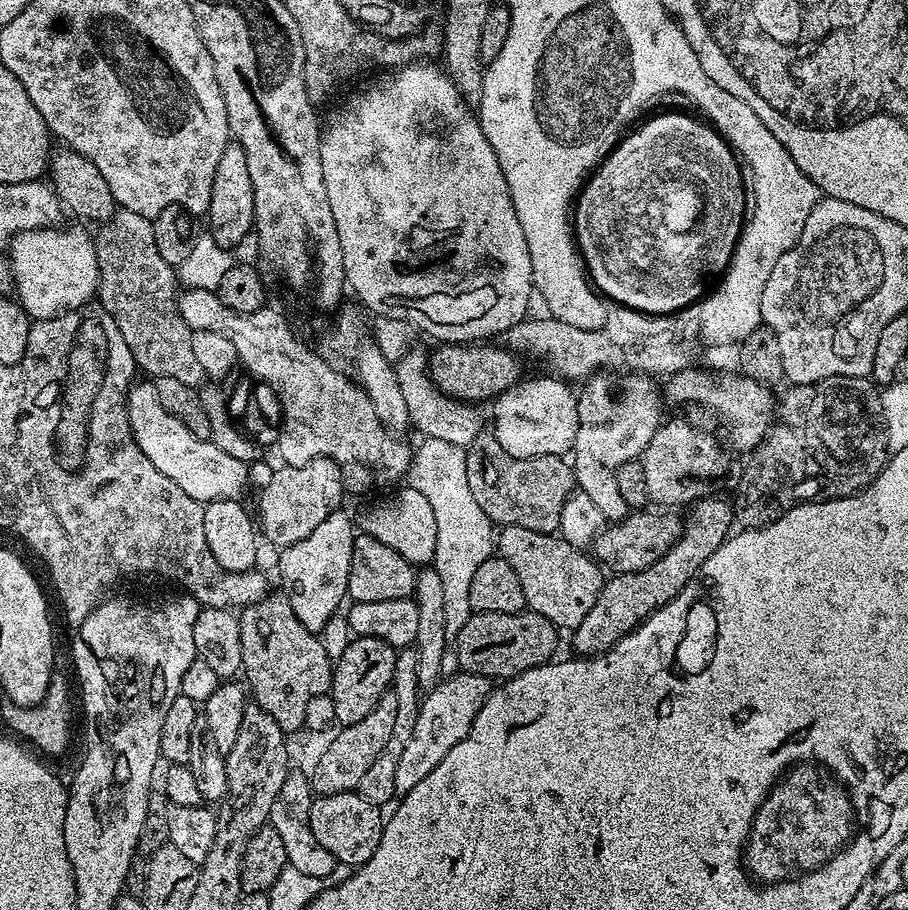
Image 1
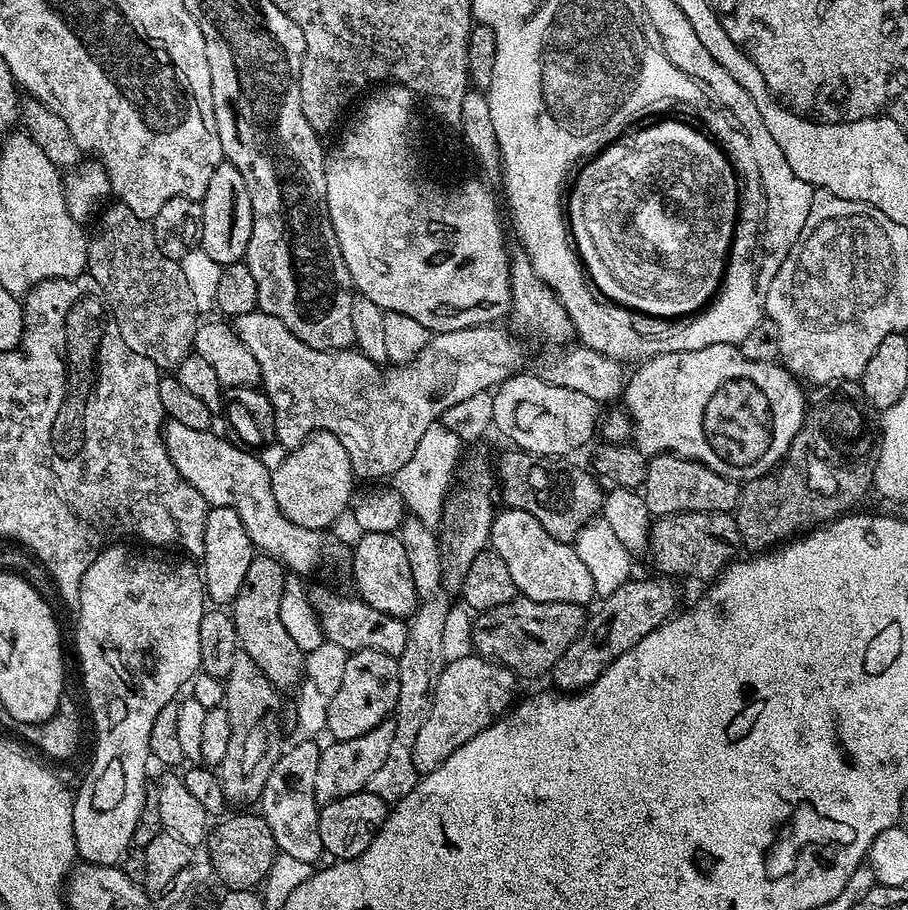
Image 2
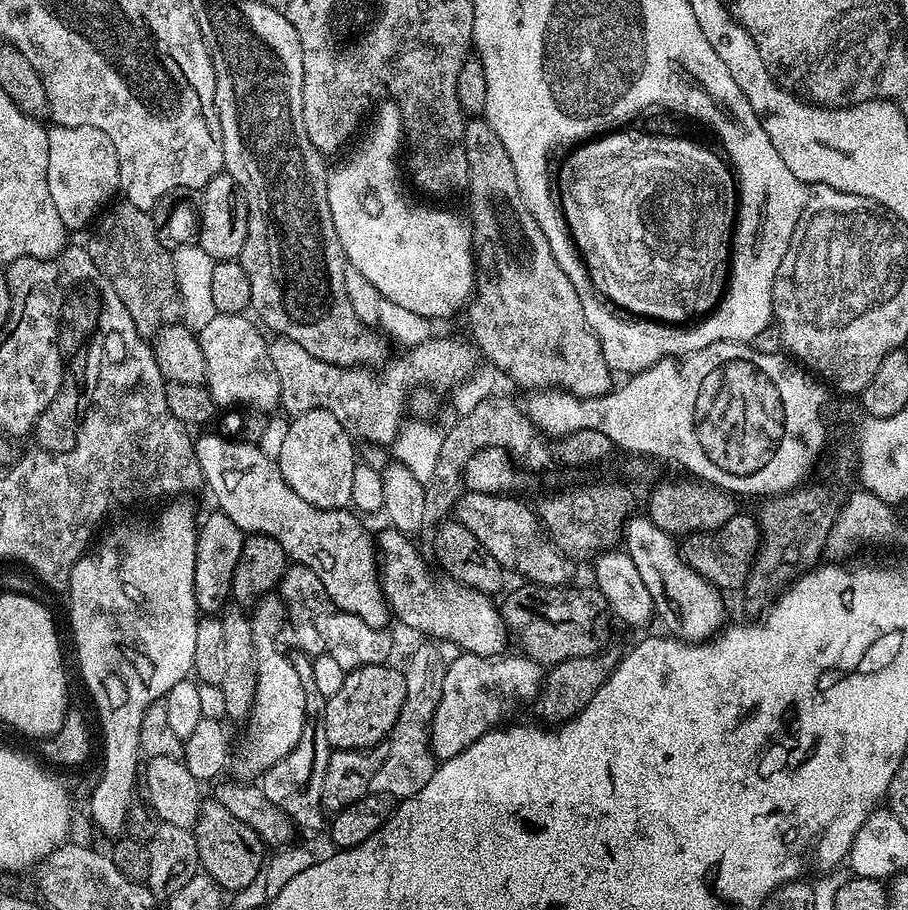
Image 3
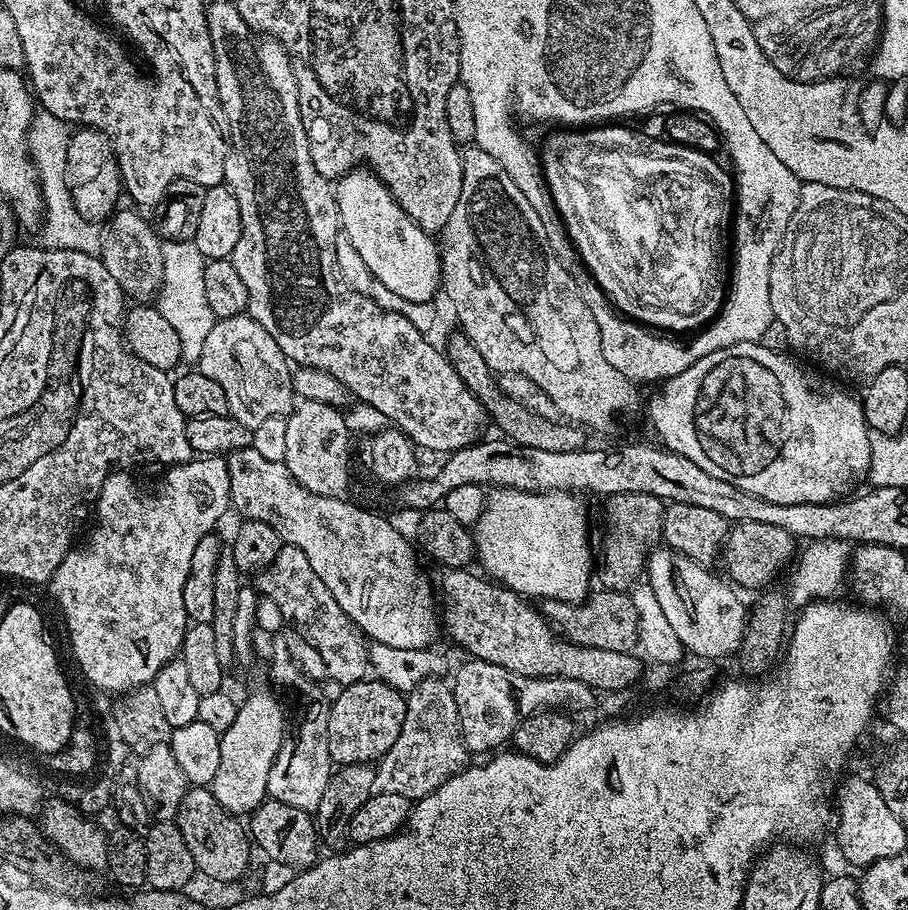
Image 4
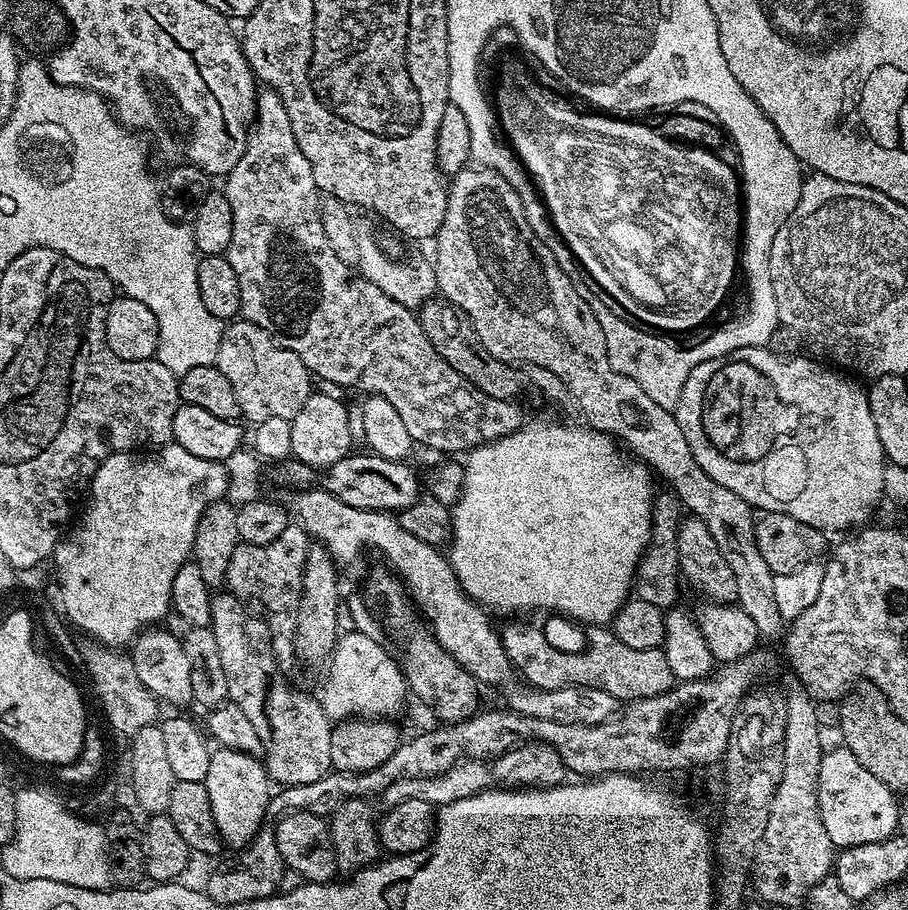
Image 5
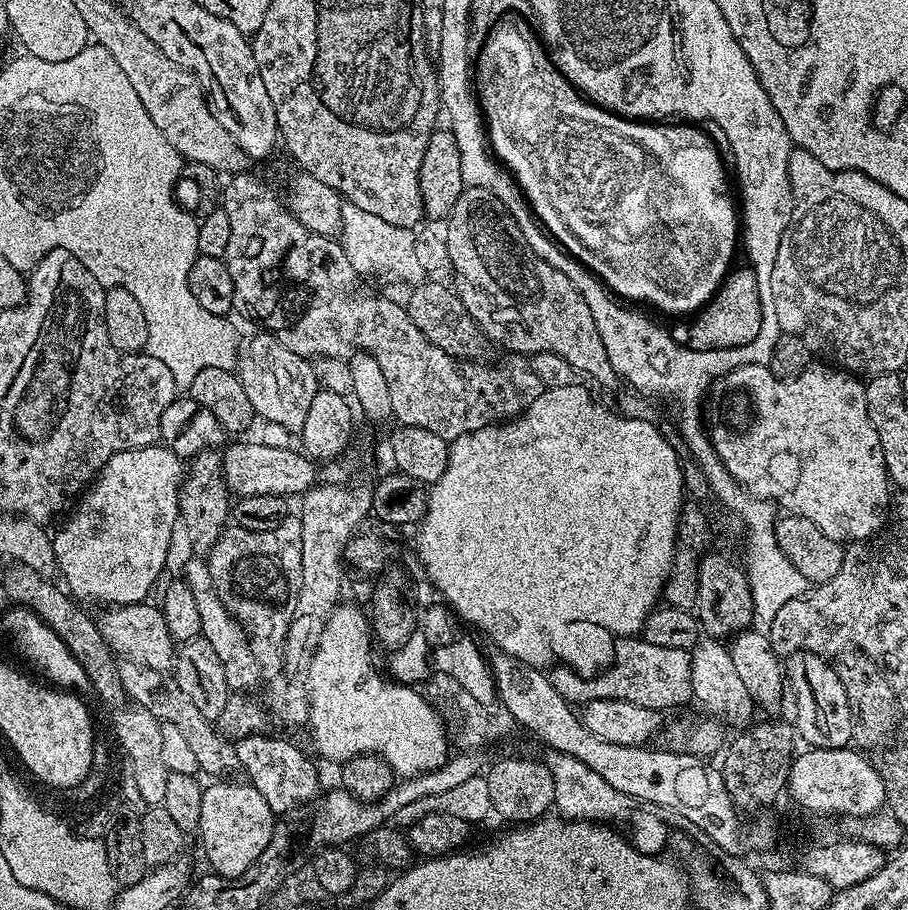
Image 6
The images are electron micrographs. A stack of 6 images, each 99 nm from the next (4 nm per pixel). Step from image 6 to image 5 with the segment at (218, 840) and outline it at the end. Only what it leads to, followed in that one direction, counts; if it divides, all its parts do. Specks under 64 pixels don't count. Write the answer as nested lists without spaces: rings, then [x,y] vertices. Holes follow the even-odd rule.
[[[217,747],[210,758],[210,770],[204,779],[206,794],[210,794],[210,810],[214,814],[221,841],[235,850],[243,850],[252,843],[264,820],[270,797],[268,769],[257,757],[247,752]]]

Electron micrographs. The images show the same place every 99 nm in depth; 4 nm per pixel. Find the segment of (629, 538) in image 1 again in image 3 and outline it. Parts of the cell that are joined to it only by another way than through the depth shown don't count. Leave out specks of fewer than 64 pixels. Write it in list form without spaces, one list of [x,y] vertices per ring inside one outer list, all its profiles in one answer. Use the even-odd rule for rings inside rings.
[[[737,514],[717,532],[696,532],[687,537],[682,544],[682,555],[699,576],[706,578],[717,588],[740,590],[748,580],[748,573],[752,571],[752,561],[755,560],[756,551],[760,548],[760,537],[757,517]]]

